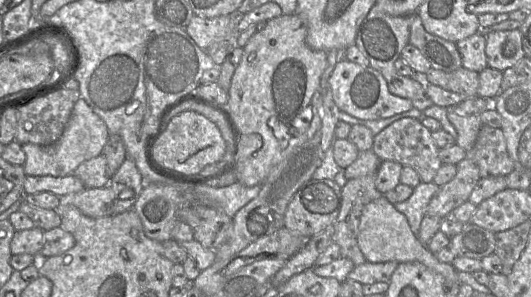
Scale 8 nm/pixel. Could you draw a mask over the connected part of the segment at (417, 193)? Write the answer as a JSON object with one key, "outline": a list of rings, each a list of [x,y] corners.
{"outline":[[[423,183],[414,188],[413,194],[405,201],[394,204],[395,208],[408,219],[412,232],[418,237],[423,217],[432,197],[438,192],[440,186]]]}

